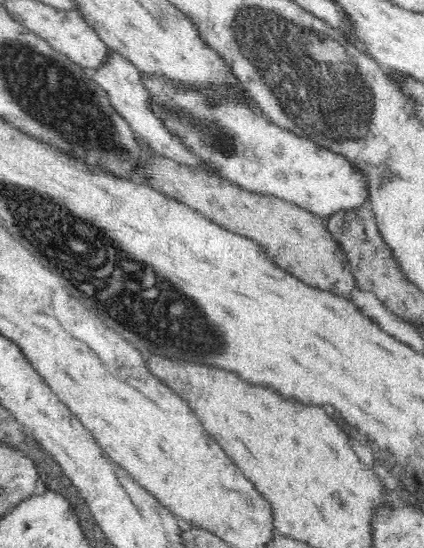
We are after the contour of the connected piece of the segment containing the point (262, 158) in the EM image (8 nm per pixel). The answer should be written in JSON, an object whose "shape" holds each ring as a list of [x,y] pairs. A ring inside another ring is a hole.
{"shape":[[[148,73],[141,74],[141,82],[145,86],[151,101],[149,107],[156,118],[162,121],[170,132],[177,134],[183,144],[187,144],[193,156],[207,166],[219,168],[219,176],[226,181],[241,186],[250,192],[274,196],[280,200],[291,202],[308,212],[320,217],[329,217],[338,211],[351,211],[360,205],[368,207],[369,195],[366,186],[367,178],[359,172],[358,166],[352,166],[342,155],[314,144],[311,140],[299,137],[291,130],[275,125],[253,104],[246,99],[236,97],[236,93],[219,103],[206,103],[204,95],[196,89],[184,89],[176,85],[168,77],[156,77]]]}

